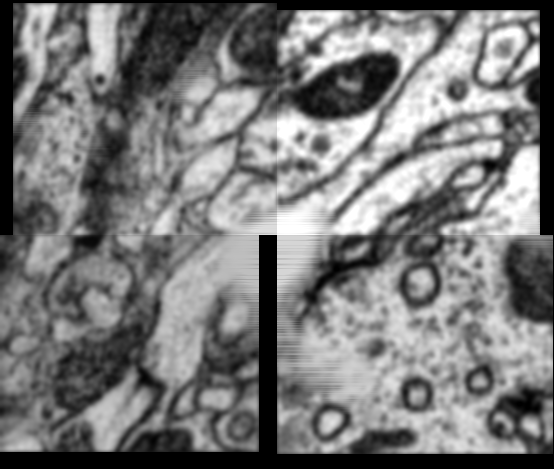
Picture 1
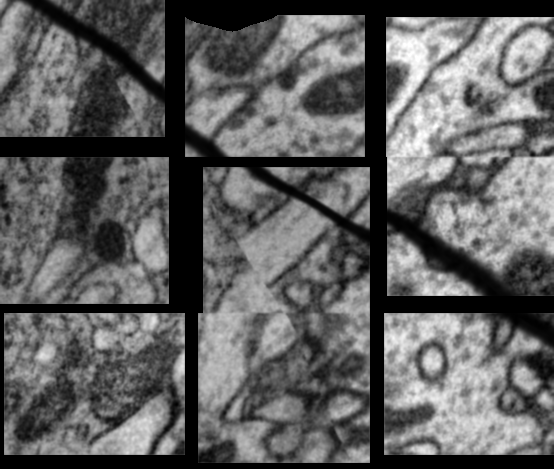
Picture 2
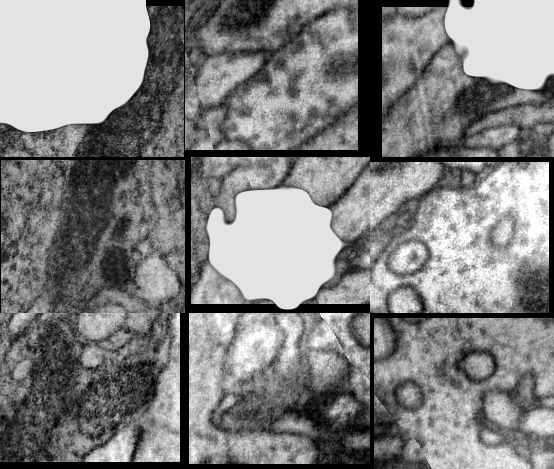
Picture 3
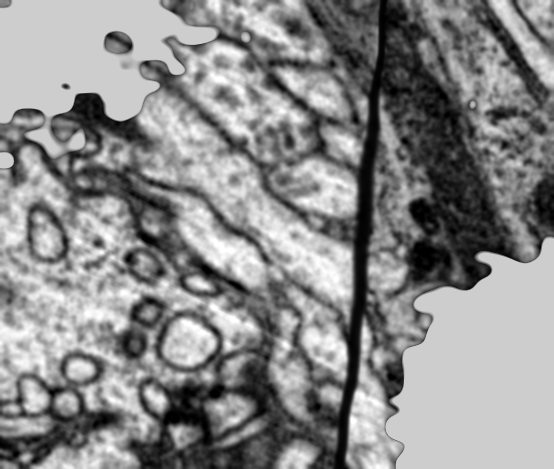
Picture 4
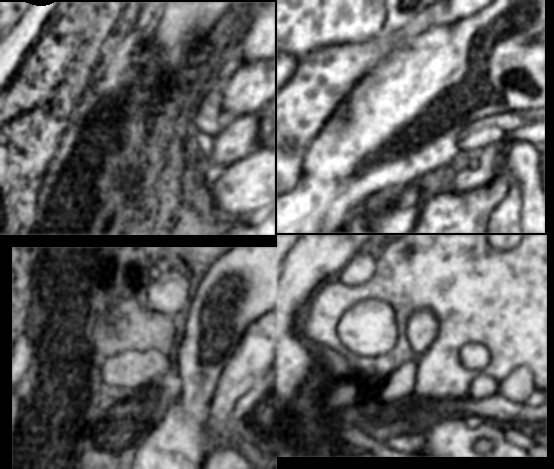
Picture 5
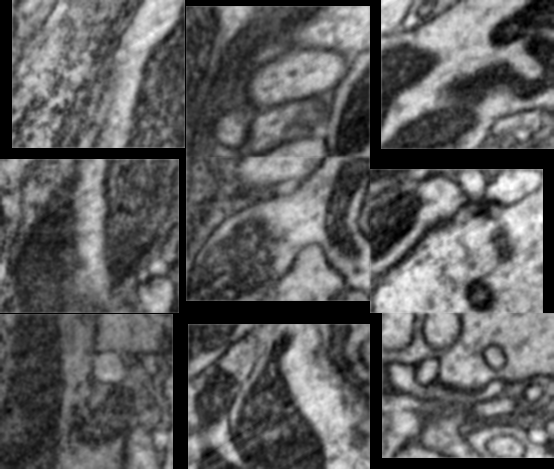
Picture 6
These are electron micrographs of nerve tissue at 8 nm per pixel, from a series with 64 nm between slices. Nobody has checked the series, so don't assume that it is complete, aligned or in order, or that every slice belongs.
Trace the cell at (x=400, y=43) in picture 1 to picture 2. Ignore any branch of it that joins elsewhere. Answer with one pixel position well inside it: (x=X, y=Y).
(x=299, y=124)

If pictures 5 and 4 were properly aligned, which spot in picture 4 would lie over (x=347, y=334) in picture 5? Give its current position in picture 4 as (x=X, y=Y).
(x=210, y=348)

